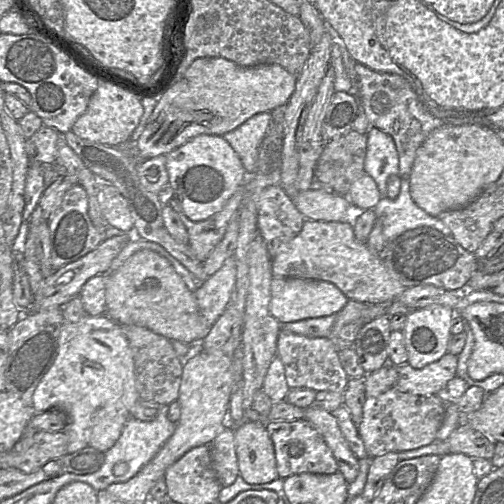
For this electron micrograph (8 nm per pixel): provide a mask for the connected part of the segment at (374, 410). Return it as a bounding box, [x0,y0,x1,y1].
[358,387,446,458]

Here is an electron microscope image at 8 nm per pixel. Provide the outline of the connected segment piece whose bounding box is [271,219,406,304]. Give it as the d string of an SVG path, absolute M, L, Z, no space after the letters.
M305 219L300 232L277 250L277 254L271 259L271 270L273 277L295 277L331 282L345 294L348 300L363 303L389 304L406 288L390 273L382 256L373 254L366 243L356 239L351 219L336 222Z

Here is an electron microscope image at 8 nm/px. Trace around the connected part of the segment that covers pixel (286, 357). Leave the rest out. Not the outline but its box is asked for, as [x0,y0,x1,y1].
[277,329,349,393]

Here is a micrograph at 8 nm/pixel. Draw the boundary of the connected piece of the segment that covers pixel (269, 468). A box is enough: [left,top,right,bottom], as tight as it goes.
[234,421,278,484]

